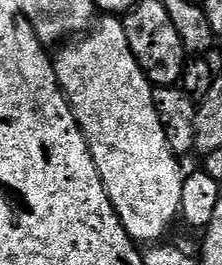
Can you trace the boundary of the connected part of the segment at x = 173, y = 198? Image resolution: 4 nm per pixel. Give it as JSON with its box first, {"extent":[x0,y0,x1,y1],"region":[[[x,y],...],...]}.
{"extent":[53,18,183,246],"region":[[[106,18],[100,24],[63,47],[67,48],[59,54],[58,60],[56,56],[53,61],[54,72],[58,75],[58,86],[66,96],[71,112],[78,119],[80,130],[86,135],[96,170],[124,230],[131,240],[153,246],[166,240],[174,219],[177,221],[182,211],[183,161],[172,150],[164,134],[160,114],[154,105],[154,88],[128,46],[125,23],[118,18]]]}

